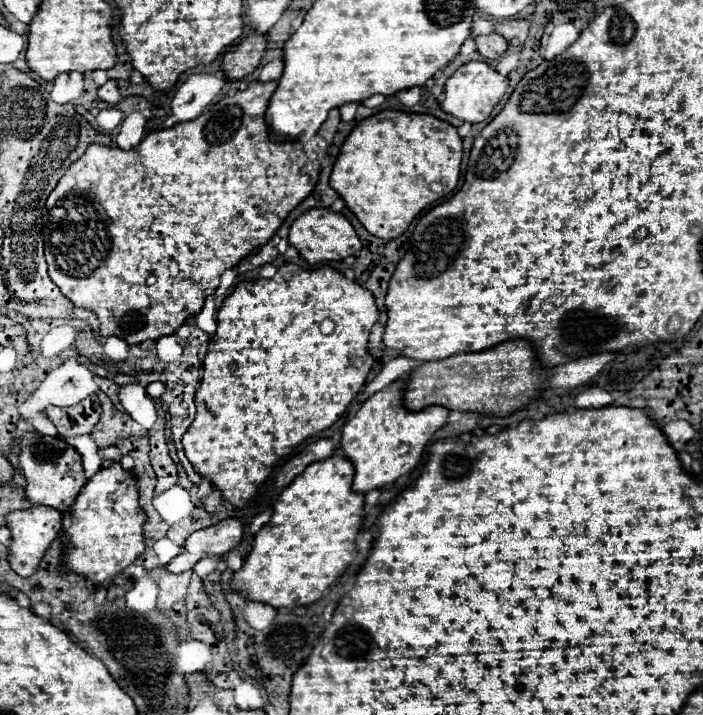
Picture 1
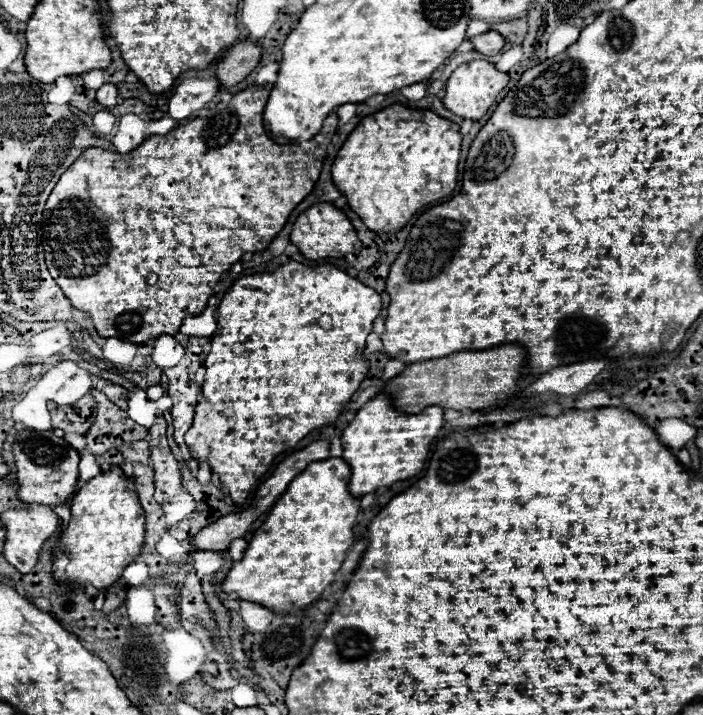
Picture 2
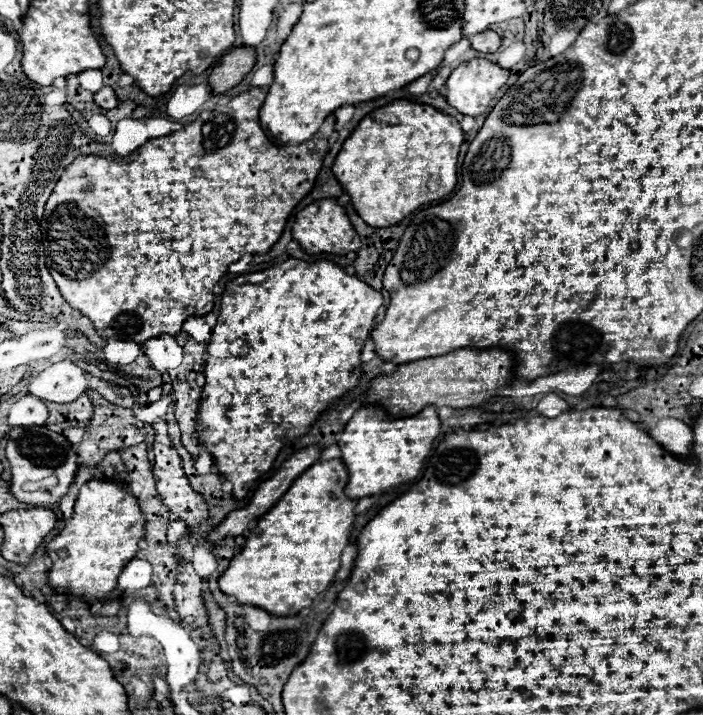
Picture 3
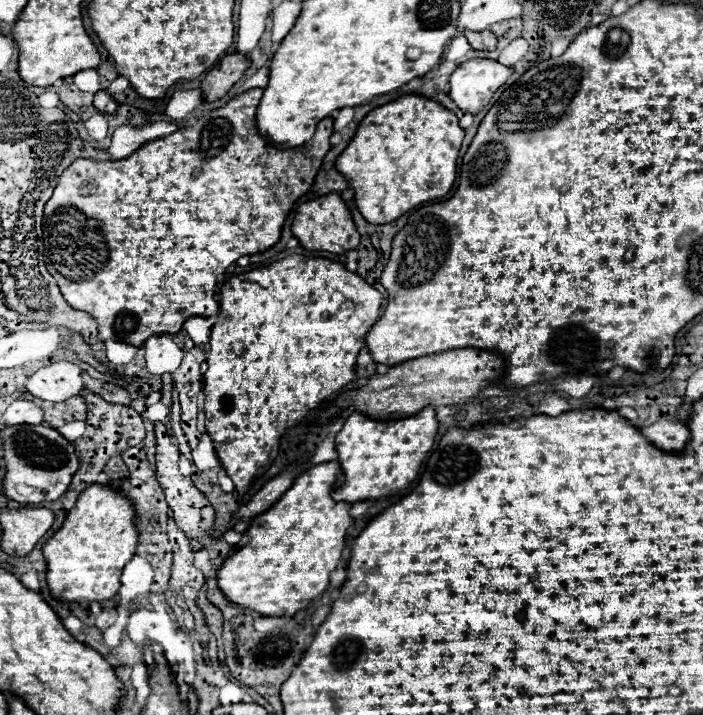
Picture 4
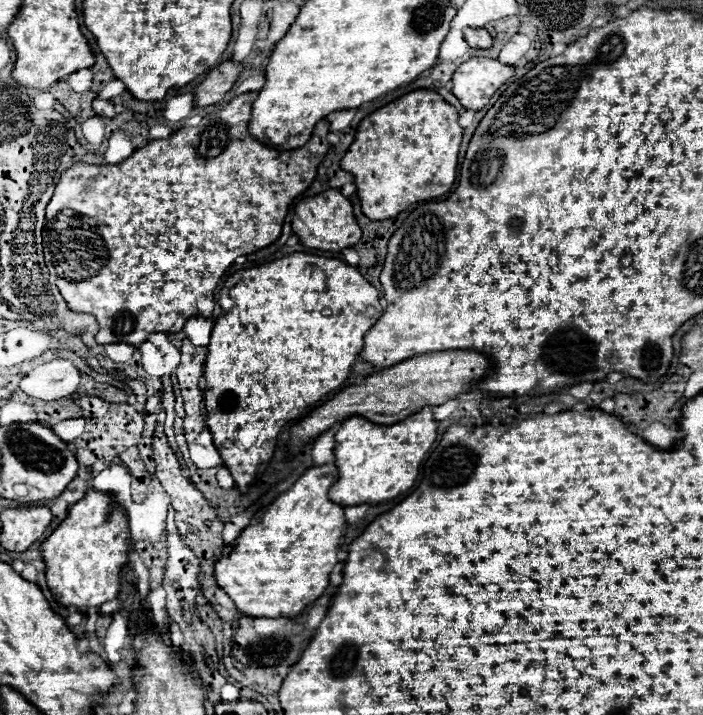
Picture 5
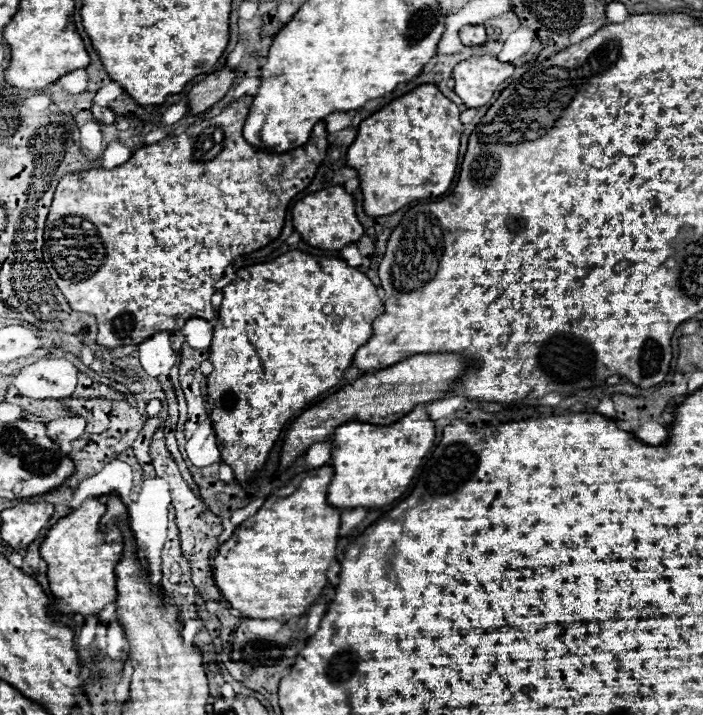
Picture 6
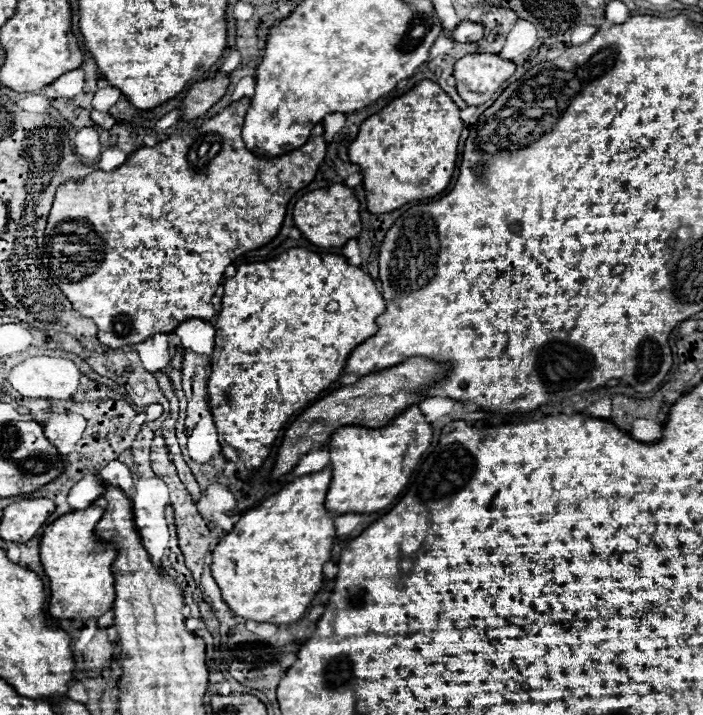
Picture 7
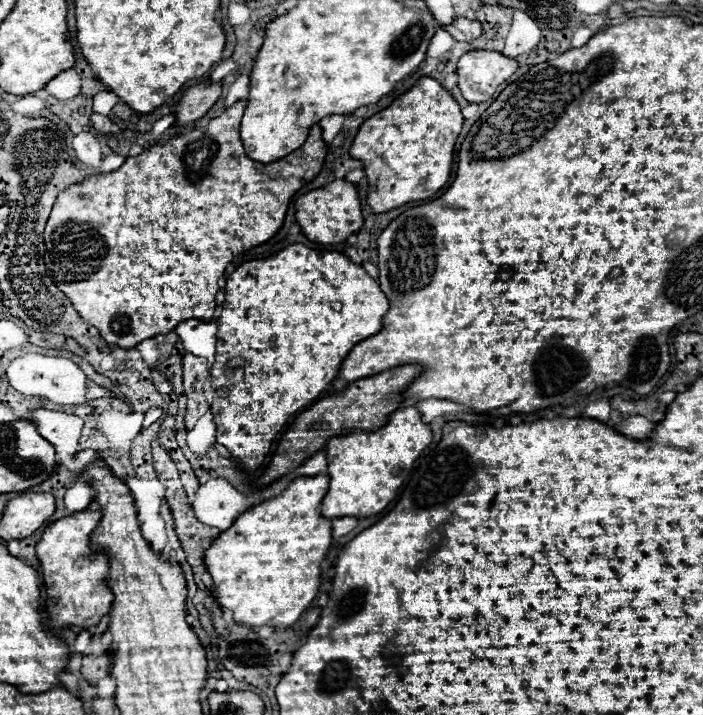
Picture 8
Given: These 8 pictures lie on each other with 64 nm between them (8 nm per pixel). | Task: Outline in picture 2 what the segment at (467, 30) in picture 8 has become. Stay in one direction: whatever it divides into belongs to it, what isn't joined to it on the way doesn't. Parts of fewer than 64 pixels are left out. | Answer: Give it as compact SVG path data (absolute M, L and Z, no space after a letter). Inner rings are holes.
M486 32L486 34L480 34L480 36L474 36L474 38L470 38L472 40L472 44L474 44L474 48L476 48L476 52L482 52L482 54L486 54L486 56L496 56L496 54L500 54L500 50L504 48L504 44L506 44L506 40L498 34L498 32Z

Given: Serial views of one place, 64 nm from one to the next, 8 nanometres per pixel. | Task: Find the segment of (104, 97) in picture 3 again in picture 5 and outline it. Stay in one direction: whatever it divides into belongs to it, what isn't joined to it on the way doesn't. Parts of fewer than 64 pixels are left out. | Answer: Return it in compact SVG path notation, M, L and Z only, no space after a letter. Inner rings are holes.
M96 98L96 100L92 102L92 108L94 108L94 112L96 112L98 116L102 116L102 118L114 118L114 116L116 116L116 108L114 108L114 104L112 104L110 100L100 100L100 98Z

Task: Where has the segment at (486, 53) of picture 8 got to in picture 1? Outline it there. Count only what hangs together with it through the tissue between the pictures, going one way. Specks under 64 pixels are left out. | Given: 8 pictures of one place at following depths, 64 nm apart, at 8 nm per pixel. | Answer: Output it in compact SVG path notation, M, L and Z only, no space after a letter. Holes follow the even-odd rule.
M468 62L462 68L458 68L446 80L442 110L452 114L454 118L458 118L462 122L476 124L476 122L486 120L492 114L492 110L496 108L500 98L506 94L506 90L508 90L508 78L506 76L492 70L486 62Z

